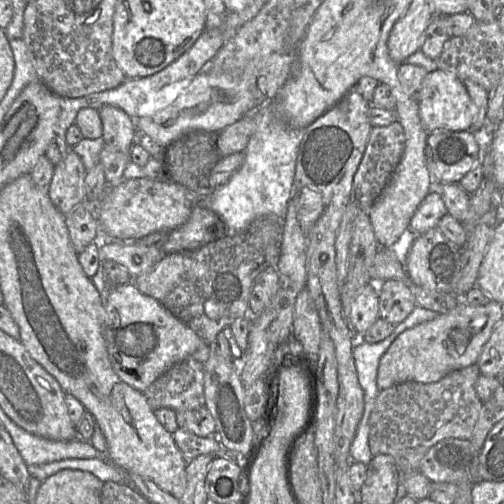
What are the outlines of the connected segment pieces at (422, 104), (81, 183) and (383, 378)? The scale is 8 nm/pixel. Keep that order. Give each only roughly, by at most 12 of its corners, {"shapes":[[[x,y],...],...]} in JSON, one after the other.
{"shapes":[[[441,69],[423,79],[422,125],[468,131],[476,106],[464,83]],[[70,148],[48,195],[67,215],[85,200],[86,169]],[[461,298],[380,359],[381,391],[477,364],[502,303]]]}

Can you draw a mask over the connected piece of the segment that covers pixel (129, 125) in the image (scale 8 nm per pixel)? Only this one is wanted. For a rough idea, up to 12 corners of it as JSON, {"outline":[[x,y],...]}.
{"outline":[[99,109],[105,145],[130,153],[137,130],[124,110]]}

